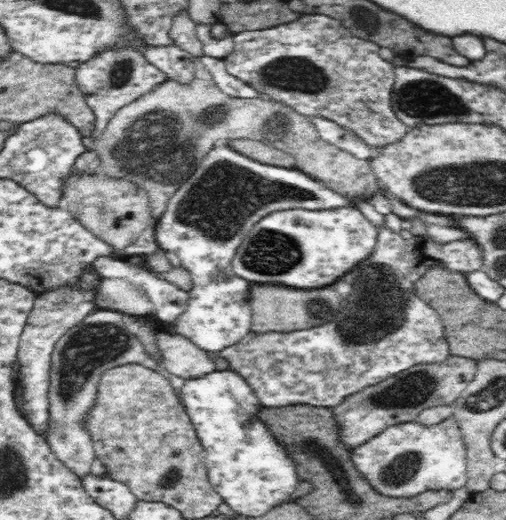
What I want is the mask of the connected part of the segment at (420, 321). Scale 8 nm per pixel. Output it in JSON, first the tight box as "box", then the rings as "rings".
{"box":[214,199,484,409],"rings":[[[366,199],[356,201],[356,205],[368,217],[368,221],[376,225],[378,241],[374,251],[370,253],[370,259],[362,261],[360,265],[356,265],[352,271],[348,271],[344,277],[340,277],[334,283],[334,289],[342,295],[342,307],[340,311],[336,311],[334,319],[326,325],[304,329],[304,331],[290,331],[290,333],[268,331],[260,335],[250,331],[240,343],[214,353],[214,357],[228,359],[230,369],[242,375],[250,383],[262,407],[292,407],[302,403],[308,407],[332,409],[340,405],[348,395],[378,385],[384,379],[408,371],[410,367],[444,363],[452,357],[452,349],[446,339],[446,327],[442,323],[442,317],[434,307],[430,307],[414,293],[414,285],[420,277],[426,277],[426,273],[430,273],[434,267],[444,267],[452,273],[462,273],[462,275],[482,271],[484,267],[482,247],[478,247],[474,239],[452,241],[452,243],[450,241],[438,243],[428,235],[412,235],[406,239],[400,233],[392,231],[386,223],[386,215],[378,213]]]}

